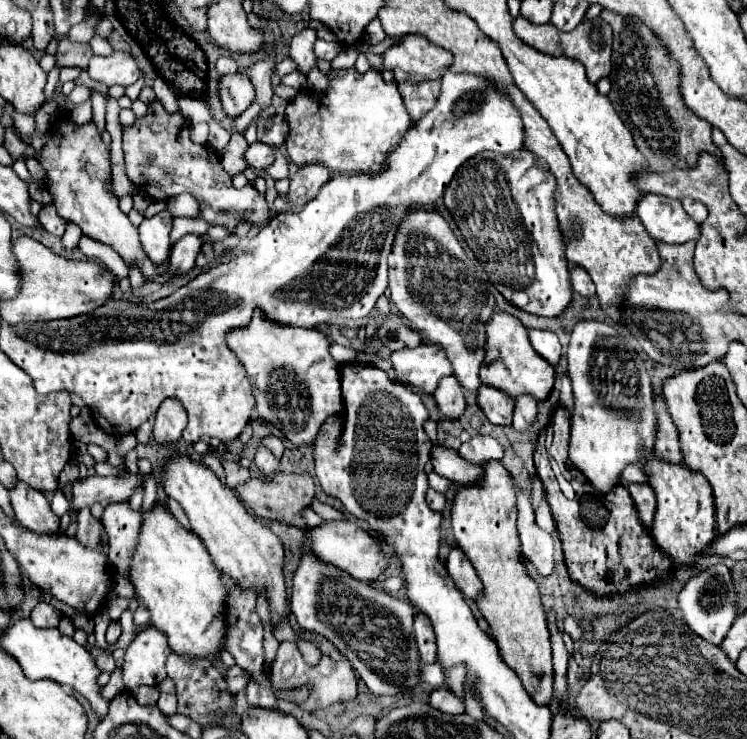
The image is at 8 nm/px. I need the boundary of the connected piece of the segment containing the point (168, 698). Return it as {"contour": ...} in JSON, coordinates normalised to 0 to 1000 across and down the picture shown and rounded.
{"contour":[[[216,939],[213,950],[210,950],[210,958],[218,966],[234,966],[237,963],[237,945],[234,945],[234,939]]]}

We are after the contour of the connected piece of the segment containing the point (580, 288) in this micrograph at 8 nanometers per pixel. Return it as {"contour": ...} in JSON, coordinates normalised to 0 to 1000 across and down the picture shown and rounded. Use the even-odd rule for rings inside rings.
{"contour":[[[770,360],[770,363],[764,365],[764,384],[767,384],[767,392],[770,392],[772,398],[778,398],[780,403],[797,401],[797,384],[794,384],[794,379],[791,379],[788,371],[786,371],[780,363],[775,363],[775,360]]]}

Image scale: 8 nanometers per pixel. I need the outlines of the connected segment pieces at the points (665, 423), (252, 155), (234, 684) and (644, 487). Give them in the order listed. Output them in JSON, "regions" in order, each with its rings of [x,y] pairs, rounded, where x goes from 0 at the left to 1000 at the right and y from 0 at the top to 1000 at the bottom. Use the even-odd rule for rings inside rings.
{"regions":[[[[877,536],[880,541],[880,563],[885,563],[885,585],[880,585],[880,601],[877,601],[877,620],[898,628],[914,628],[912,606],[909,606],[909,593],[906,593],[906,579],[890,552],[888,539]]],[[[341,192],[331,200],[328,206],[328,217],[333,225],[344,227],[344,230],[357,230],[365,217],[368,217],[368,208],[365,208],[365,200],[363,198],[355,198],[349,192]]],[[[312,901],[312,904],[307,904],[304,912],[301,912],[301,917],[304,917],[307,934],[309,934],[312,939],[317,939],[320,934],[325,934],[325,931],[331,928],[331,923],[336,920],[336,915],[333,915],[323,901]]],[[[842,655],[839,663],[842,663],[842,668],[845,668],[847,679],[850,679],[850,687],[855,693],[855,704],[869,717],[871,714],[871,706],[874,706],[877,685],[880,685],[874,660],[869,655]]]]}

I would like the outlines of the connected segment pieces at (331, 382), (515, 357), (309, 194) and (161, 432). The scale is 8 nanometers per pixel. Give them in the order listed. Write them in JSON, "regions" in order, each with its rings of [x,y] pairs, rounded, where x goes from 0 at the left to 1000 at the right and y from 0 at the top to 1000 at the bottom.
{"regions":[[[[339,428],[333,444],[307,449],[304,465],[331,501],[347,563],[371,576],[390,601],[422,601],[435,568],[462,555],[451,490],[440,479],[440,457],[427,447],[371,444],[360,433]]],[[[663,422],[657,428],[655,438],[649,438],[649,444],[652,444],[655,476],[649,482],[649,493],[644,495],[644,503],[641,503],[644,517],[649,522],[676,530],[684,539],[695,539],[695,536],[705,533],[722,544],[732,541],[732,536],[740,528],[743,498],[714,474],[705,444],[689,428],[684,428],[679,422]]],[[[408,222],[390,241],[387,271],[395,279],[408,279],[419,265],[424,265],[427,254],[440,244],[440,230],[432,222]]],[[[221,541],[207,563],[205,593],[213,601],[237,598],[242,593],[242,585],[248,582],[248,574],[250,574],[250,563],[248,555],[237,547],[237,541]]]]}

